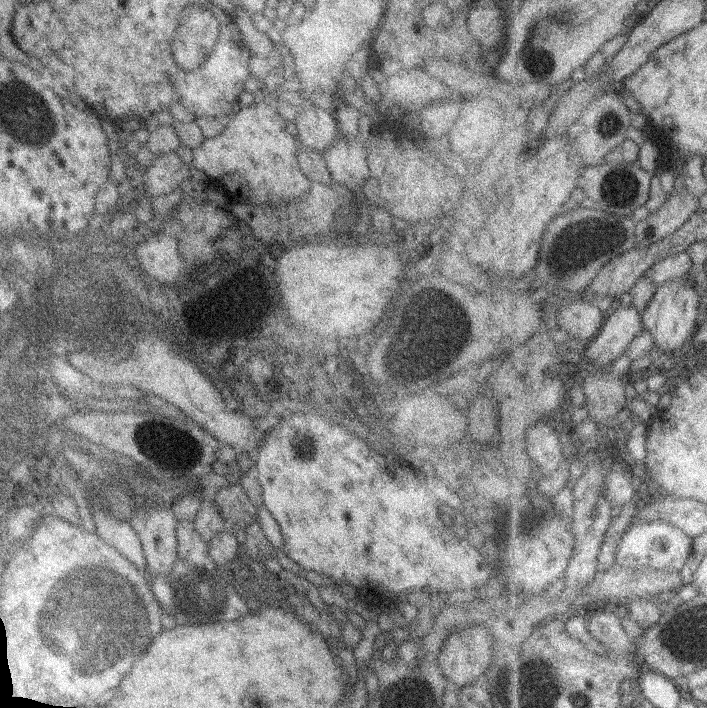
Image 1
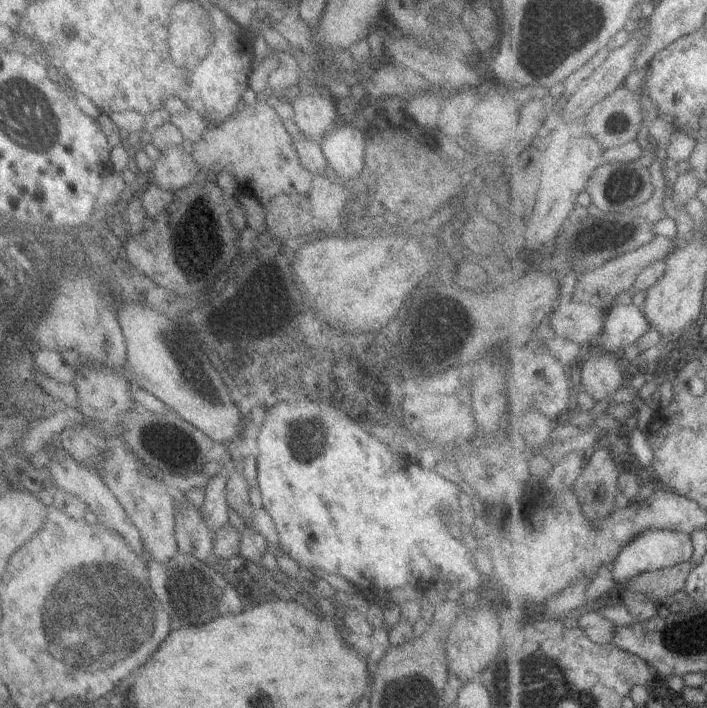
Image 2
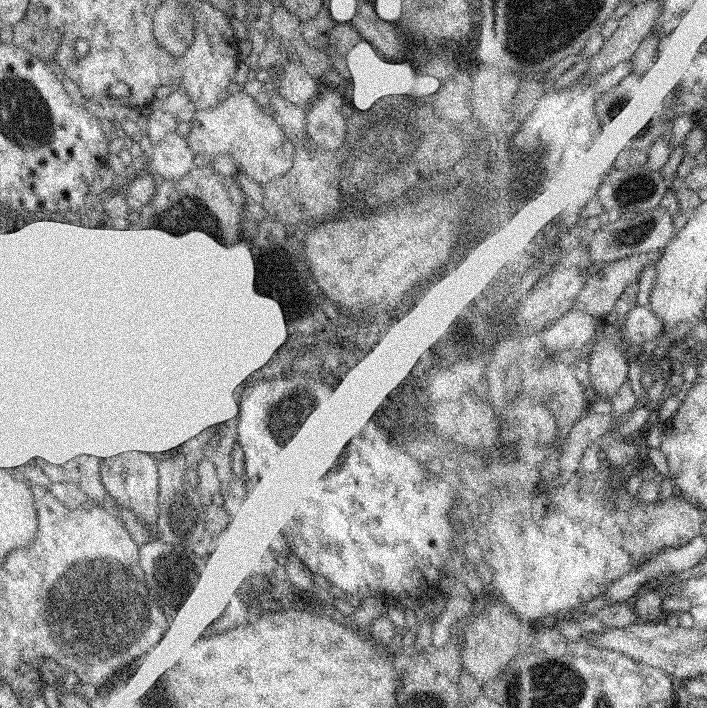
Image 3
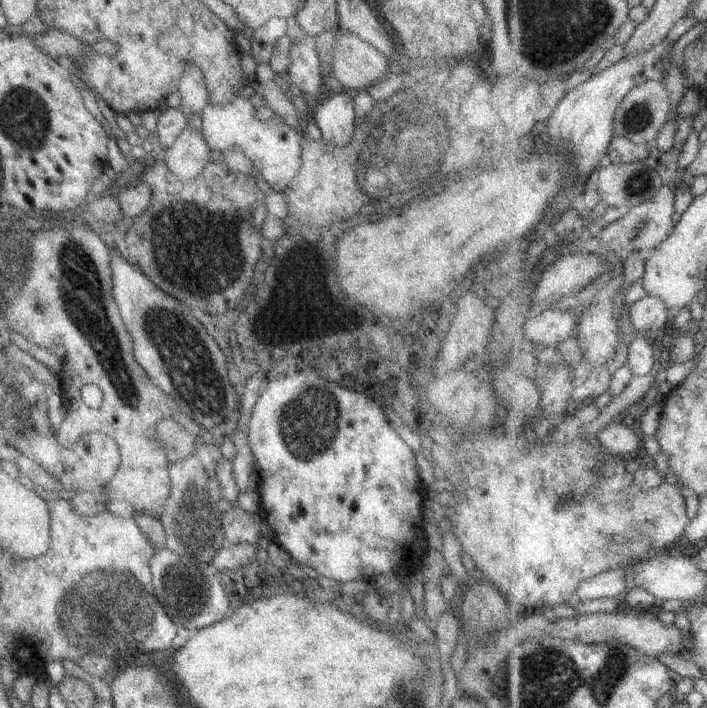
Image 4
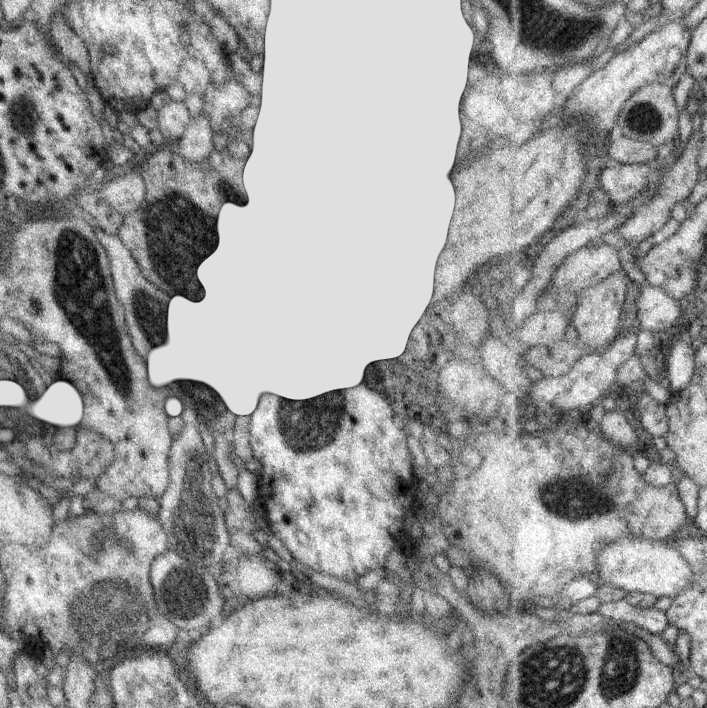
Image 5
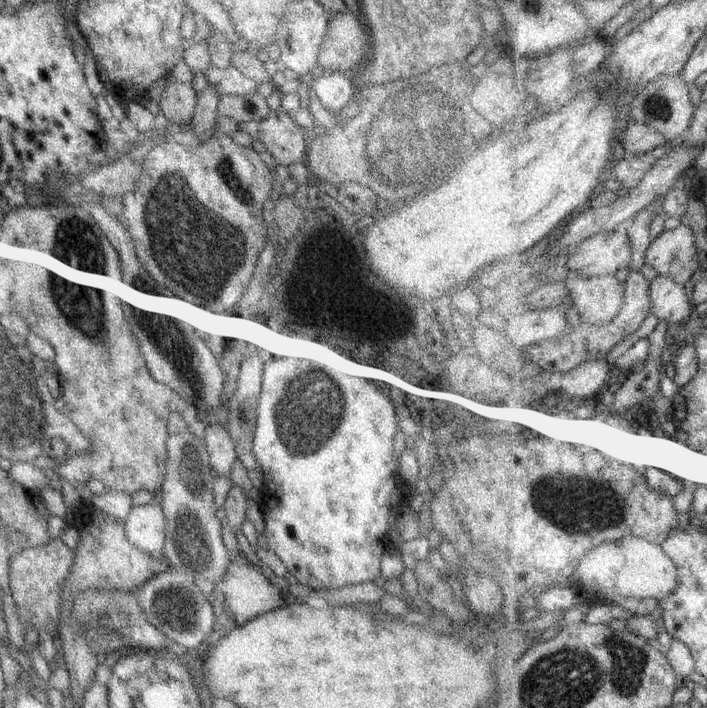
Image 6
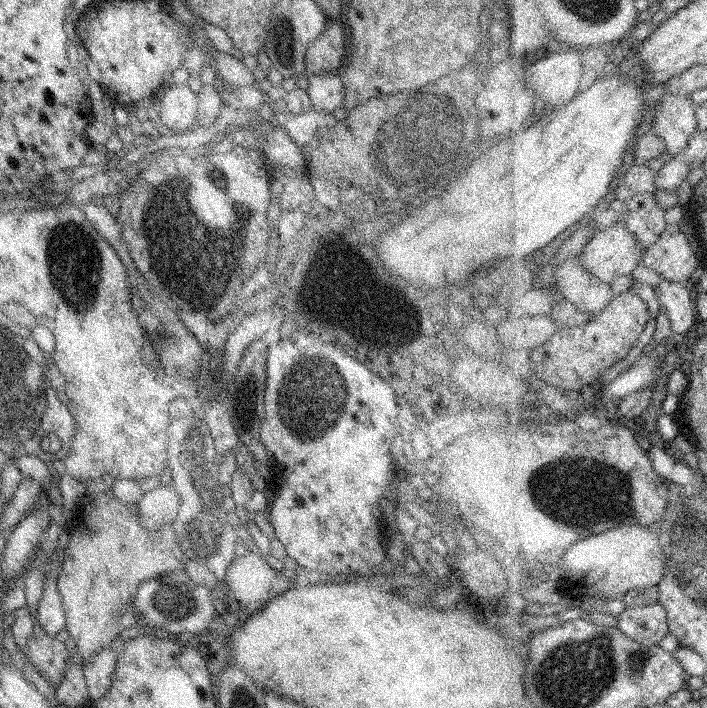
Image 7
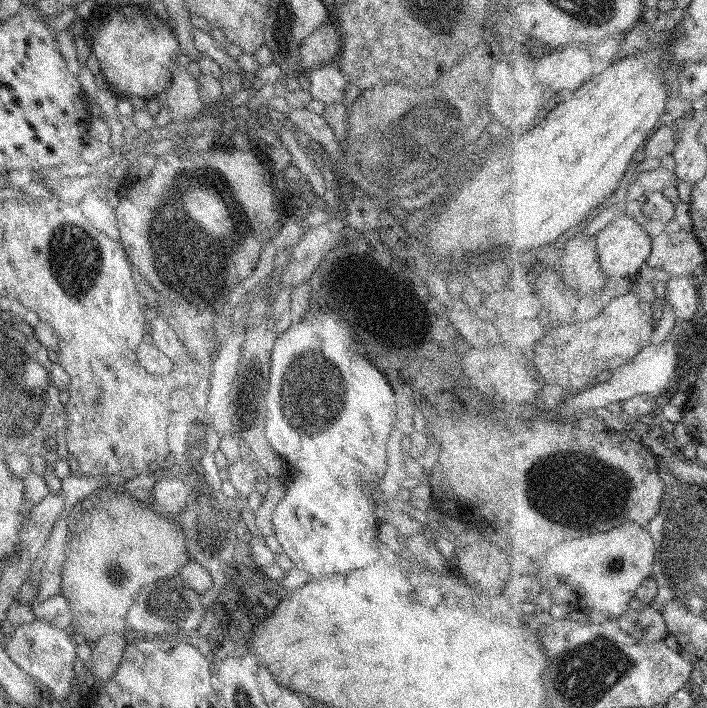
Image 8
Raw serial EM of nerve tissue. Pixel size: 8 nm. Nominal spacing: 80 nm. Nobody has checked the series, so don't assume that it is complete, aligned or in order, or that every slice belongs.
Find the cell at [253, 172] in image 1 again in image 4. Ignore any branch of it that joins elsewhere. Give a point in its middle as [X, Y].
[274, 150]

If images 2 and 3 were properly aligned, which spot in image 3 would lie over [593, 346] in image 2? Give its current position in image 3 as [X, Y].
[601, 353]

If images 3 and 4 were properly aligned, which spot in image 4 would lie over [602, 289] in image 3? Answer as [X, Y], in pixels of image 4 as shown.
[597, 284]

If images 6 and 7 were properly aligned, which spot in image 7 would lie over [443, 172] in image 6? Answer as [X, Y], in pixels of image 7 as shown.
[441, 177]

